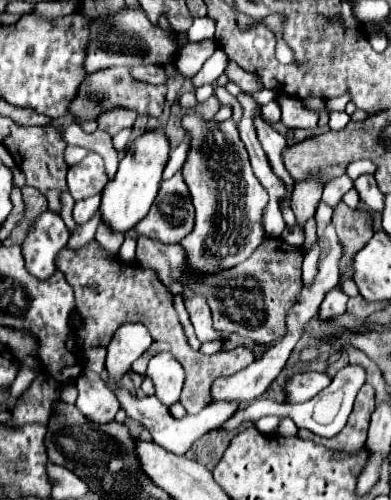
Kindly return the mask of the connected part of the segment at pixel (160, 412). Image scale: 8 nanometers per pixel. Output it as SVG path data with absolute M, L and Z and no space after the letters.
M119 388L115 394L117 394L119 402L121 402L121 408L127 412L127 416L133 418L133 420L139 420L149 430L153 442L163 446L165 450L169 450L173 454L185 454L193 446L195 440L199 440L209 430L215 430L219 424L223 424L227 418L231 418L241 406L241 402L237 402L237 400L219 400L219 402L211 402L207 408L203 408L203 412L199 412L195 416L187 414L183 420L175 420L167 412L167 406L159 404L159 400L155 400L155 396L147 396L147 398L139 400L129 390L123 390L123 388Z

